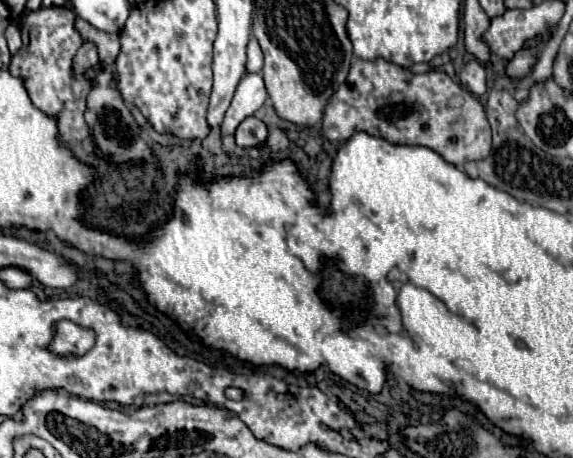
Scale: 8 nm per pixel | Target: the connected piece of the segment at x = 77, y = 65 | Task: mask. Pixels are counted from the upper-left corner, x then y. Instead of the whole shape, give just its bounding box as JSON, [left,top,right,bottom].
[73,43,99,79]

